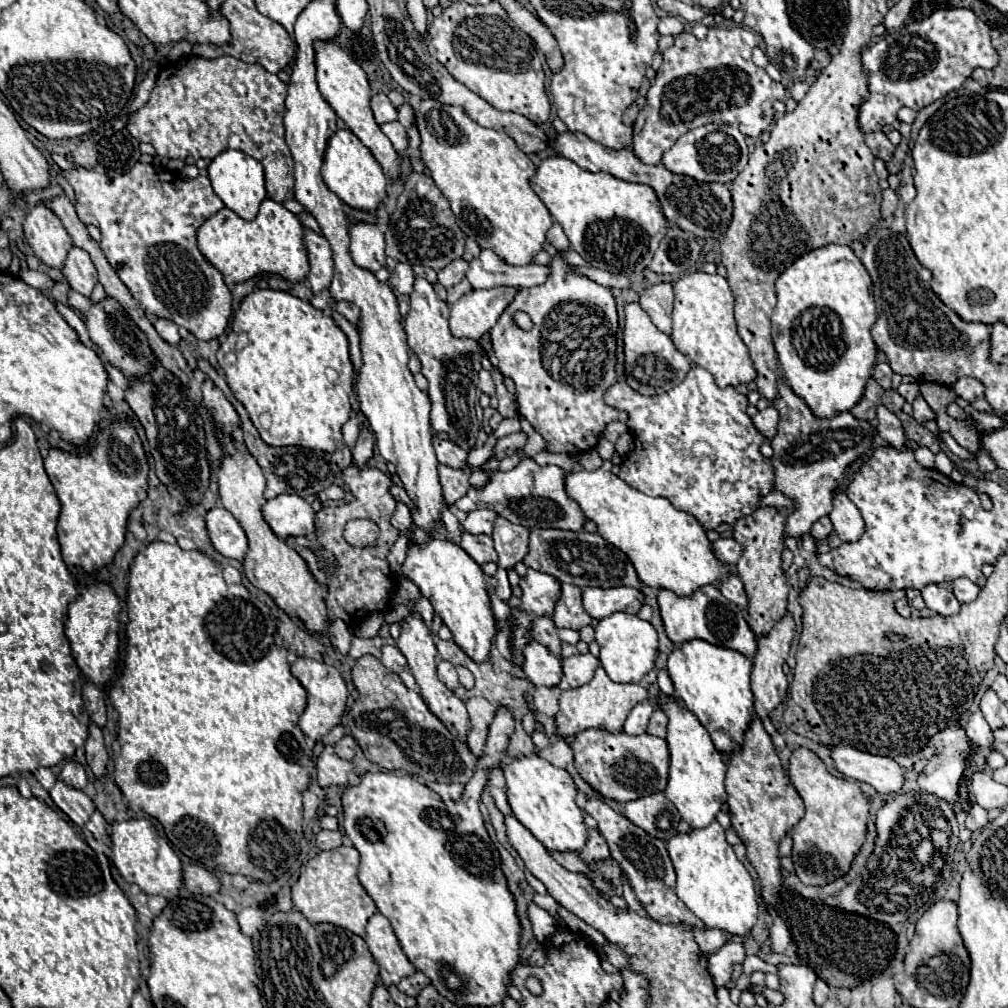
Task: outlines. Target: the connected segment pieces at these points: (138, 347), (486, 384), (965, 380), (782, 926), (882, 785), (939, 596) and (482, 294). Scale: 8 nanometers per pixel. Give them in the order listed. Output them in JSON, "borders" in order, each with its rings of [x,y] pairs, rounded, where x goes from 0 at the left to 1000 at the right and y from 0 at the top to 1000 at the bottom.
{"borders":[[[[70,287],[70,289],[68,289],[68,303],[70,303],[74,309],[82,311],[86,328],[88,328],[88,332],[90,332],[90,338],[100,344],[102,354],[104,354],[110,362],[118,364],[124,374],[142,372],[142,370],[146,370],[146,368],[150,366],[150,360],[152,360],[154,352],[152,352],[150,344],[148,344],[146,334],[144,334],[142,328],[130,318],[130,314],[128,314],[128,318],[126,318],[124,307],[122,307],[112,295],[104,295],[102,299],[92,301],[88,295],[84,295],[84,293],[80,293],[80,291],[76,291],[76,289]]],[[[481,366],[475,368],[475,382],[473,382],[473,384],[475,384],[479,390],[483,390],[485,394],[491,392],[491,380],[489,380],[487,372],[485,372]]],[[[953,374],[953,376],[945,382],[945,386],[947,386],[947,390],[949,390],[953,396],[957,396],[957,398],[961,398],[961,400],[977,394],[977,384],[975,384],[975,380],[971,380],[971,378],[965,376],[965,374]]],[[[775,908],[767,910],[767,918],[763,920],[763,930],[765,930],[769,945],[779,945],[781,943],[781,939],[785,936],[785,928],[783,928],[781,916],[779,916],[779,912]]],[[[822,741],[826,759],[842,773],[862,777],[872,787],[890,787],[896,781],[896,763],[884,753],[848,741]]],[[[922,578],[920,582],[916,582],[914,592],[918,600],[932,610],[947,610],[951,606],[951,596],[947,594],[947,590],[941,584],[932,582],[928,578]]],[[[511,285],[469,287],[447,303],[445,324],[453,336],[477,336],[507,301]]]]}

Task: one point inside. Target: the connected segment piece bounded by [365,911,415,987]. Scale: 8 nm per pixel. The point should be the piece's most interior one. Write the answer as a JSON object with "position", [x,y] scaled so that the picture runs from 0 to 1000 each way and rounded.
{"position":[390,957]}

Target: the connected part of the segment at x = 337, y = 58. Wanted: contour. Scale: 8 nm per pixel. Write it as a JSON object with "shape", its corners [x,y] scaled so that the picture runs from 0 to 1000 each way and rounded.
{"shape":[[[314,39],[311,43],[313,47],[313,66],[314,66],[314,84],[324,100],[324,104],[334,112],[336,118],[342,120],[342,124],[354,134],[354,138],[370,152],[374,162],[380,166],[384,176],[394,176],[398,172],[396,168],[396,156],[394,150],[390,148],[388,140],[378,132],[376,124],[370,118],[366,98],[368,98],[368,88],[362,70],[332,43],[332,41],[320,41]]]}

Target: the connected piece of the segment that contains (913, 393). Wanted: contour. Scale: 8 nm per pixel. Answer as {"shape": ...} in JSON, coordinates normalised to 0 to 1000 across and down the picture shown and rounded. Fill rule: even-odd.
{"shape":[[[894,380],[894,382],[890,384],[890,390],[904,400],[904,398],[912,392],[912,382],[910,382],[910,380]]]}

